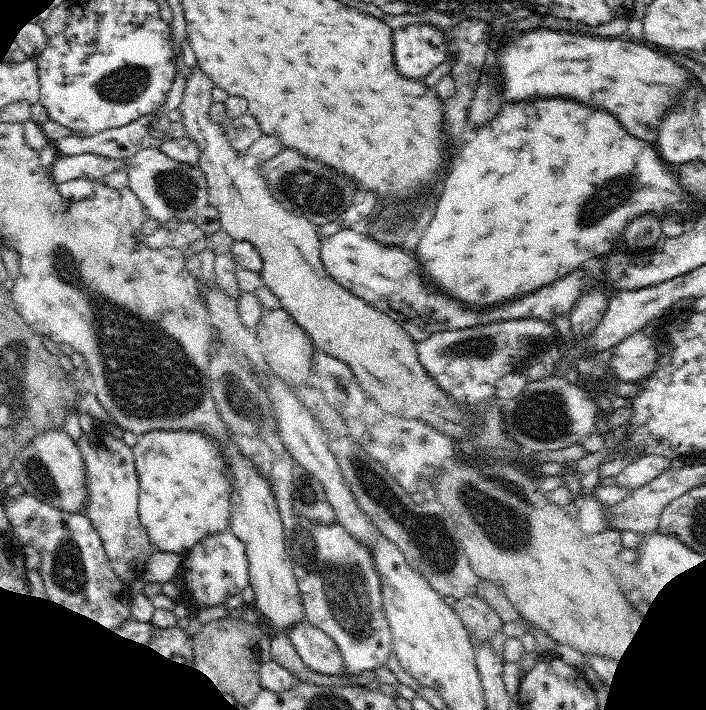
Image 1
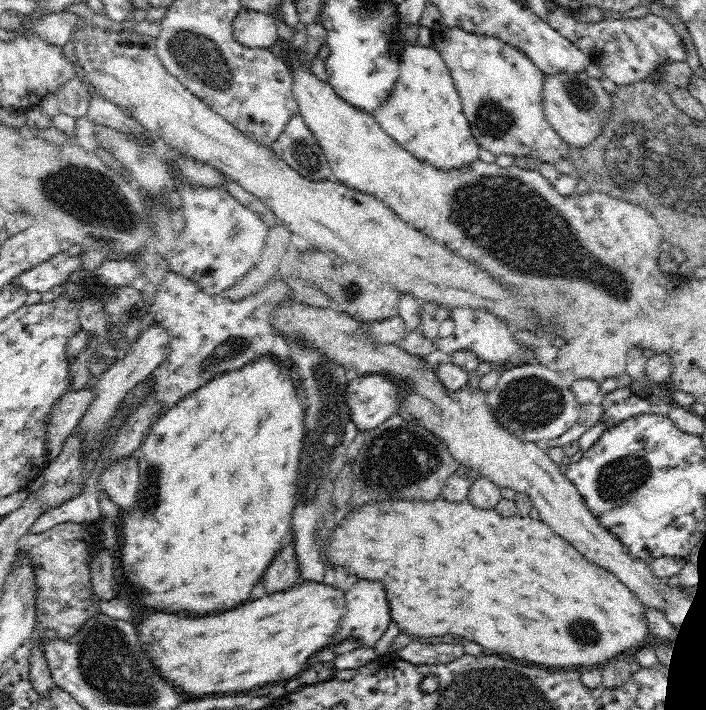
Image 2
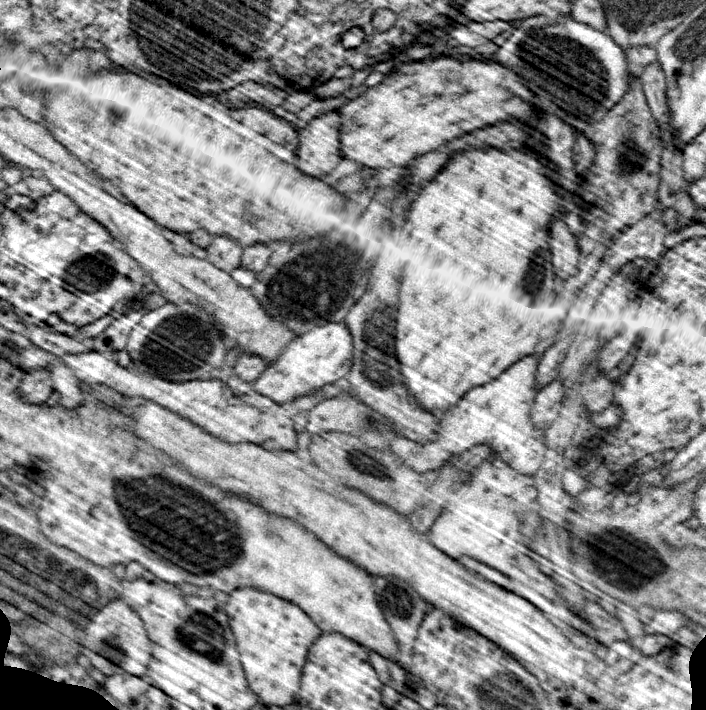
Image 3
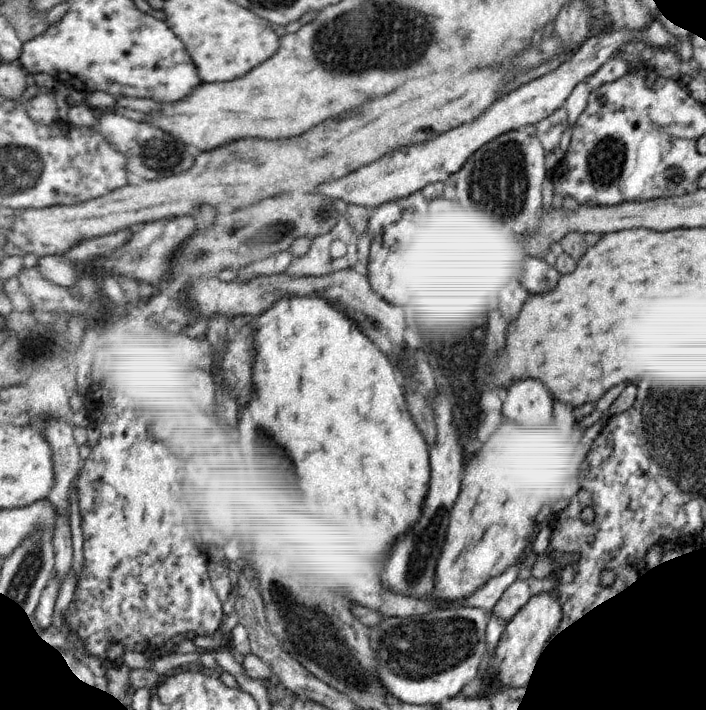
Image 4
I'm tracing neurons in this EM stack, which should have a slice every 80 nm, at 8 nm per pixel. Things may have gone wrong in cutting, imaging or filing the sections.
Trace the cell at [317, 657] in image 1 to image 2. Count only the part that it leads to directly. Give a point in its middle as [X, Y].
[261, 29]

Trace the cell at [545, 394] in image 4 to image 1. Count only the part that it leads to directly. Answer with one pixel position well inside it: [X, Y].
[418, 48]

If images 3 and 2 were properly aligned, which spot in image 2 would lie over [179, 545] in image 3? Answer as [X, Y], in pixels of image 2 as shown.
[524, 207]

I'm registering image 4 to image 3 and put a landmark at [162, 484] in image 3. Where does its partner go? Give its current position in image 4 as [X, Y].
[407, 64]

